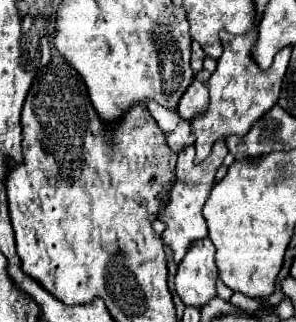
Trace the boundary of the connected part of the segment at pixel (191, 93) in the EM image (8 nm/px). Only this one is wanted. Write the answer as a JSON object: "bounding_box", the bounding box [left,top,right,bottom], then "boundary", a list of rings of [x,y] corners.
{"bounding_box":[177,79,209,121],"boundary":[[[193,79],[191,85],[189,85],[189,89],[181,97],[181,103],[179,103],[181,109],[177,109],[177,113],[181,117],[185,117],[187,121],[191,121],[197,113],[205,111],[207,103],[209,103],[209,91],[207,91],[207,87],[199,79]]]}

